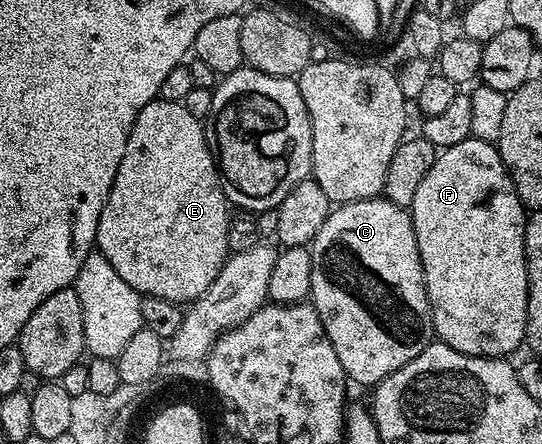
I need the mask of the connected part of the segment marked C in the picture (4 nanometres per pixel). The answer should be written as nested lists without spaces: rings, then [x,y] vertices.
[[[385,198],[359,200],[333,207],[322,222],[322,230],[310,245],[310,303],[318,310],[322,326],[342,362],[342,370],[353,385],[375,386],[394,374],[406,362],[418,358],[426,346],[433,343],[432,311],[424,285],[424,271],[414,238],[412,217],[407,207],[400,207]]]

